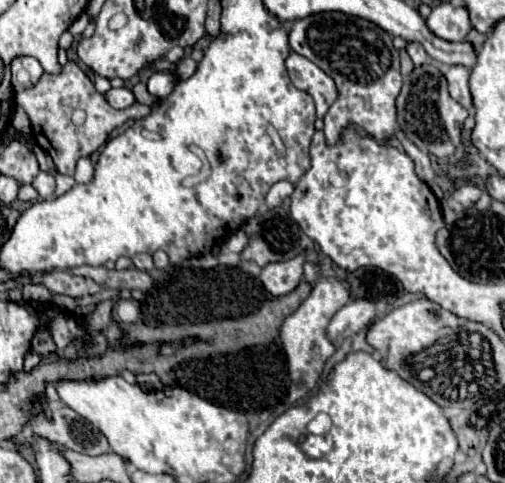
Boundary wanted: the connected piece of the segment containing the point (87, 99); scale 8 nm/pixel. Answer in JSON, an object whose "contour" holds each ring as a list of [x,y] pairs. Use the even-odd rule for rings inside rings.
{"contour":[[[72,60],[62,68],[60,74],[44,74],[36,86],[18,92],[16,104],[24,108],[32,126],[36,126],[34,130],[42,130],[42,134],[50,142],[50,148],[54,150],[52,160],[54,160],[56,170],[60,174],[68,174],[68,176],[74,176],[76,160],[96,152],[108,140],[108,136],[114,128],[122,126],[130,118],[140,120],[152,112],[150,106],[144,106],[138,102],[126,110],[112,108],[106,102],[106,98],[94,88],[94,84],[86,76],[86,72]],[[78,108],[86,112],[86,122],[82,126],[72,124],[72,112]]]}

